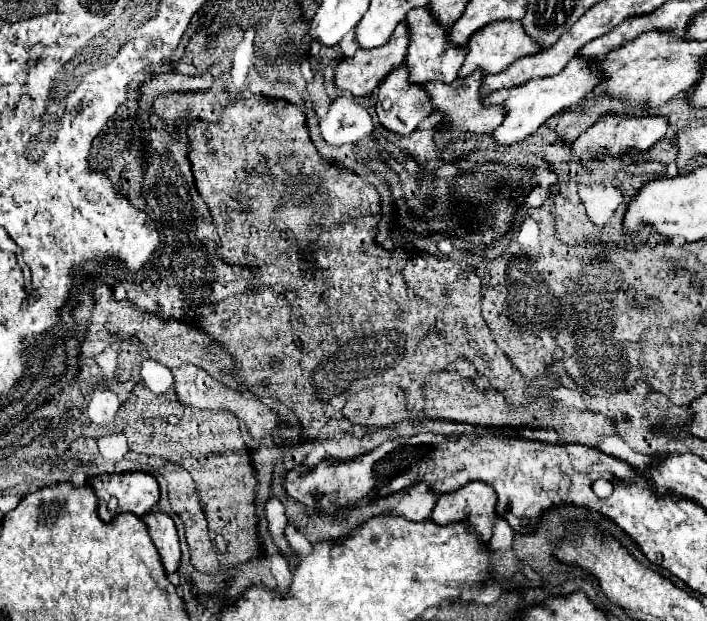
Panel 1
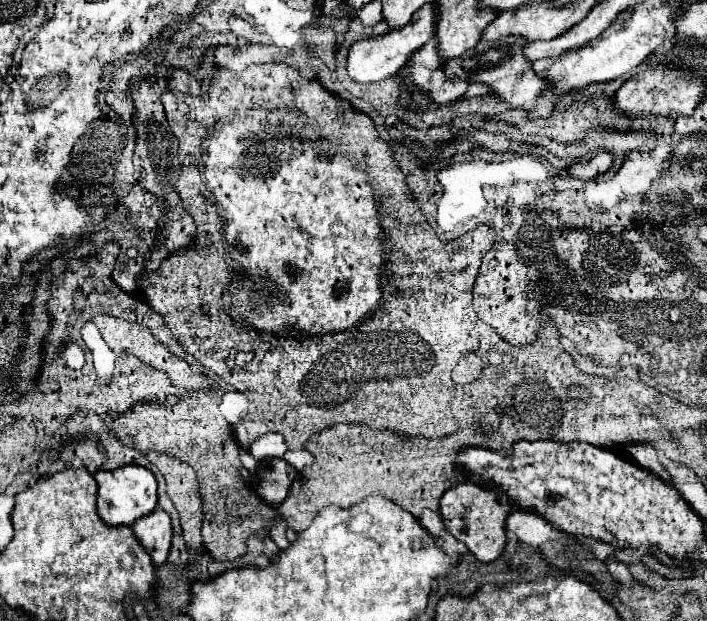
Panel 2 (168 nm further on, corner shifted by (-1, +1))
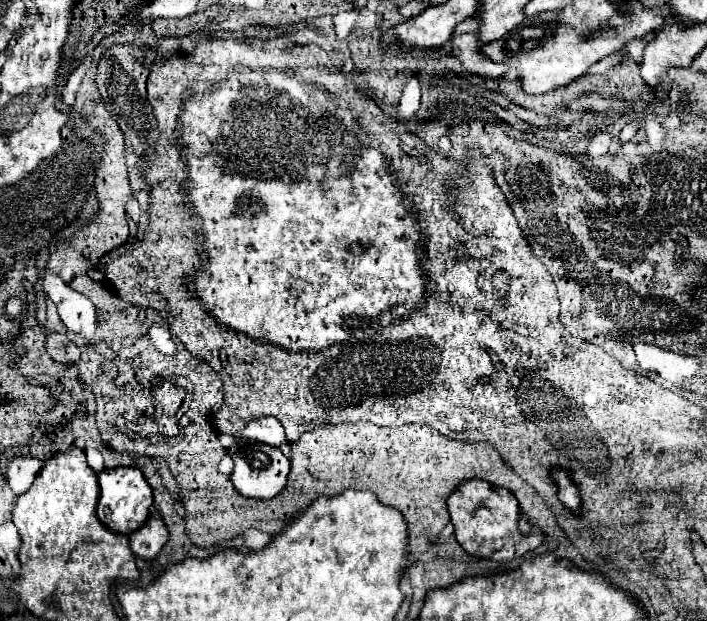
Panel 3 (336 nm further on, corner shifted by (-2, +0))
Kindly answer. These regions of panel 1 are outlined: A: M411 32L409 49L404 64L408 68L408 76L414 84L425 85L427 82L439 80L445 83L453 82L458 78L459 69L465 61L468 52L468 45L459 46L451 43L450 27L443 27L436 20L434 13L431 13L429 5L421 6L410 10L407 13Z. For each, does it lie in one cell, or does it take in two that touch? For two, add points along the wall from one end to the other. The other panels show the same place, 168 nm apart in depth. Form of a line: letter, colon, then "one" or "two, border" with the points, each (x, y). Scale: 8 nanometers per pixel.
A: one

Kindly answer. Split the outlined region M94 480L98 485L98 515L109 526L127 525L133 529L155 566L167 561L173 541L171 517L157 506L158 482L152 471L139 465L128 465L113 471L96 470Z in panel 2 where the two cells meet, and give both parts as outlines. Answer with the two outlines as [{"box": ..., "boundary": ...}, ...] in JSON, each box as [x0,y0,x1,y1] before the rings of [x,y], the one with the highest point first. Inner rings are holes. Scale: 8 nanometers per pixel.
[{"box":[94,465,158,526],"boundary":[[[128,465],[113,471],[96,470],[94,480],[98,485],[98,515],[109,526],[131,526],[140,517],[154,511],[158,504],[158,482],[152,471],[139,465]]]},{"box":[131,506,173,566],"boundary":[[[156,506],[152,513],[140,517],[131,525],[137,540],[144,547],[155,566],[163,565],[167,561],[173,541],[173,527],[171,517]]]}]

